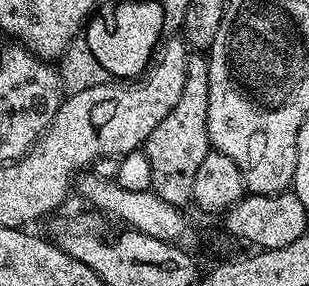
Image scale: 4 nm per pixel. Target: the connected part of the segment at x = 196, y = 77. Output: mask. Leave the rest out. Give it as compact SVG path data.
M204 55L189 56L182 99L178 99L170 113L150 131L142 146L146 159L150 159L151 190L168 204L184 207L192 201L194 174L210 151L206 131L208 99L208 58Z

